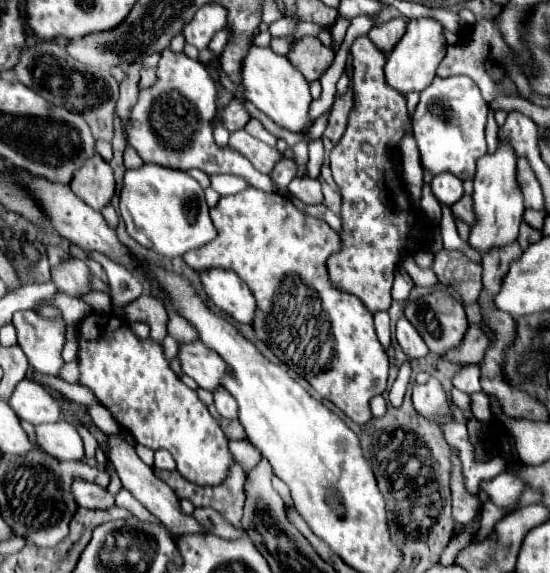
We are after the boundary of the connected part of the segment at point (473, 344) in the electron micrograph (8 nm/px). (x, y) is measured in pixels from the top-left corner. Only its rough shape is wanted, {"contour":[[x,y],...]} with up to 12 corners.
{"contour":[[472,325],[454,353],[442,359],[458,365],[480,363],[488,331]]}

